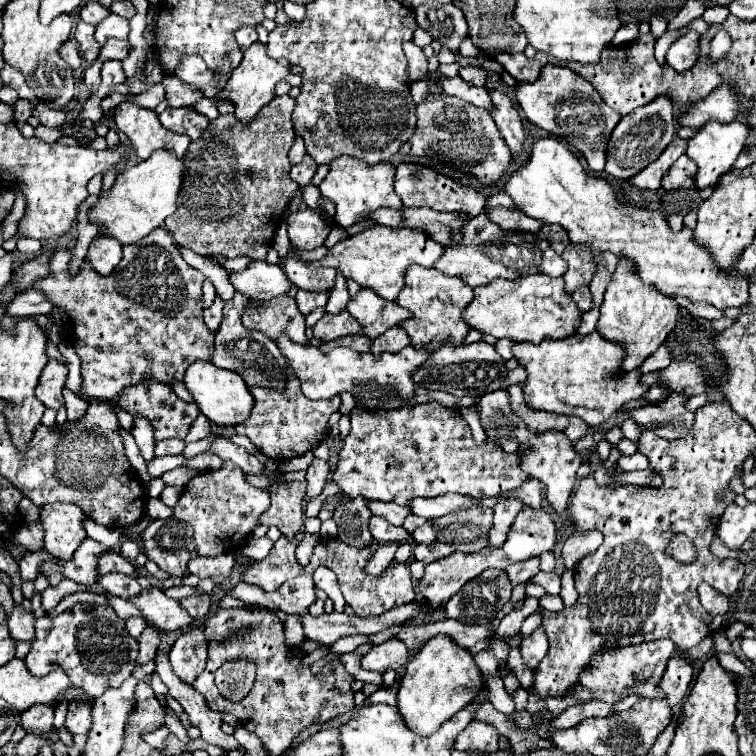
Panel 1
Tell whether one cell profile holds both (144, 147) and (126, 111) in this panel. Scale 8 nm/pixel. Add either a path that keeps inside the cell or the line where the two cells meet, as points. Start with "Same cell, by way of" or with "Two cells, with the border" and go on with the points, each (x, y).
Same cell, by way of (136, 126)

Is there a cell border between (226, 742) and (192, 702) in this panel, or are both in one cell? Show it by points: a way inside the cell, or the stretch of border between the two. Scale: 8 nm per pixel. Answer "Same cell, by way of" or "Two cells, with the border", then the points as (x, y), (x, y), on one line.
Same cell, by way of (206, 724), (198, 716)

